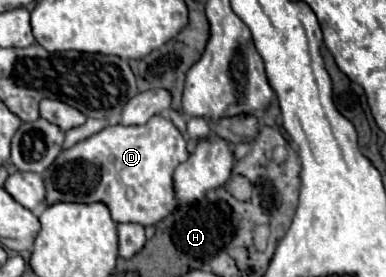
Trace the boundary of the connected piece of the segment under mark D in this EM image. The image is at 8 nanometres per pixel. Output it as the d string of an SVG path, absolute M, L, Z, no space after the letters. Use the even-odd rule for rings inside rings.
M155 114L143 126L107 126L73 148L63 150L55 164L43 172L47 184L45 204L55 204L55 200L83 200L87 204L99 200L111 208L115 222L157 224L175 210L171 176L187 156L183 134L161 114Z

